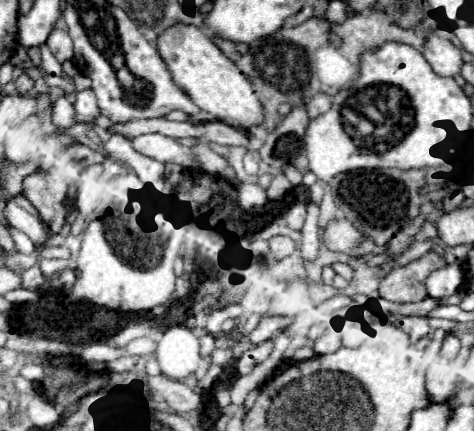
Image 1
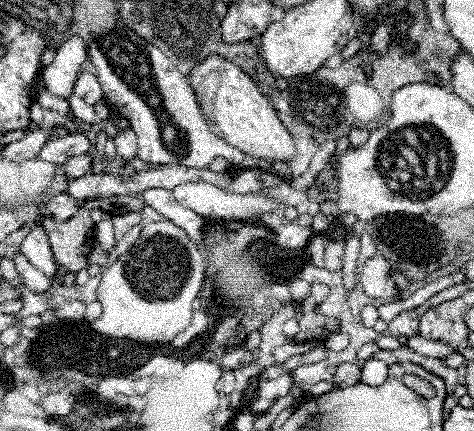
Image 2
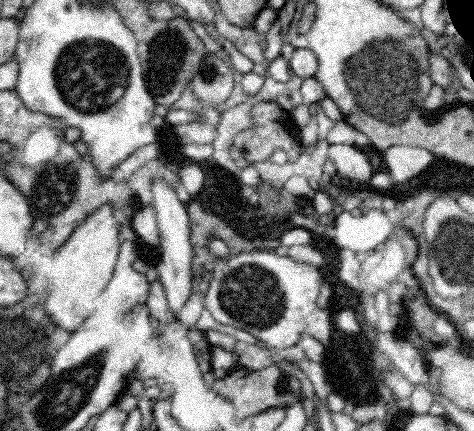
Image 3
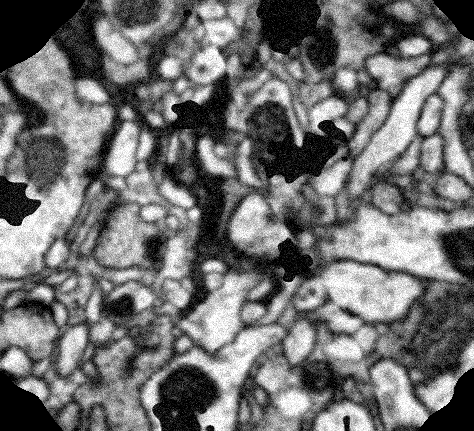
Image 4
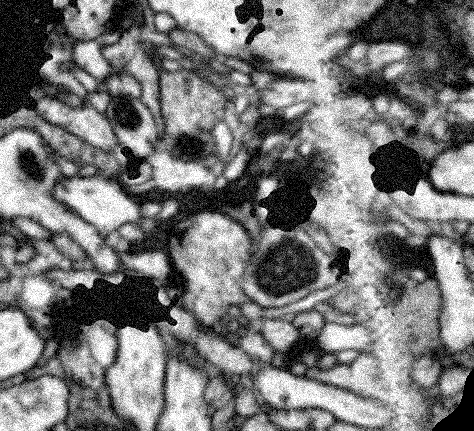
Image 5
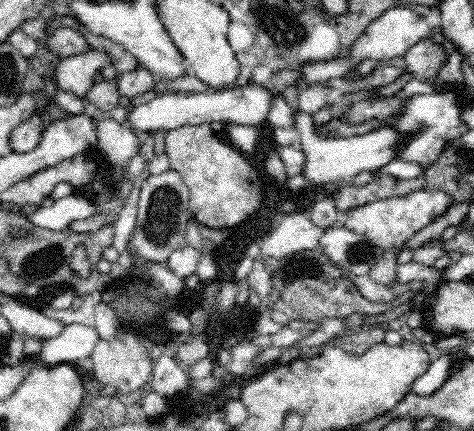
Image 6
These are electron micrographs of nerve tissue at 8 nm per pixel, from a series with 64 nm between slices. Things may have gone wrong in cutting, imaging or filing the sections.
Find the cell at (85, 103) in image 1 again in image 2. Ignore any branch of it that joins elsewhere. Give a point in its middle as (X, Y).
(126, 141)

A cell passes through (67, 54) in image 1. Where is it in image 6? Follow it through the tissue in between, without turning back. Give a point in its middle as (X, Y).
(65, 41)

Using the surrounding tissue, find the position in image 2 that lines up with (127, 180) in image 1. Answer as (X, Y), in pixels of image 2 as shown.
(167, 230)

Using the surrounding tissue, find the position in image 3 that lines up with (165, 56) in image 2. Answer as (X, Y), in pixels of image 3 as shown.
(62, 352)

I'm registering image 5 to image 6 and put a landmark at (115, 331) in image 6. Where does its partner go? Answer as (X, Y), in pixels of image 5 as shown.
(363, 178)

